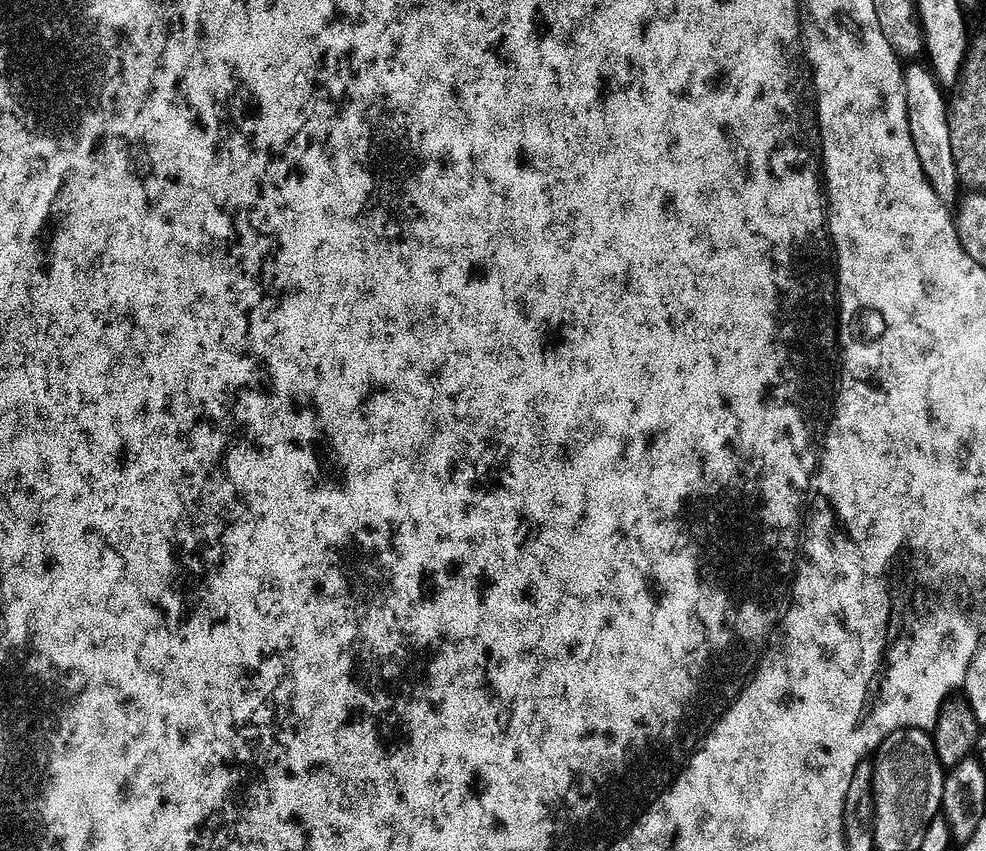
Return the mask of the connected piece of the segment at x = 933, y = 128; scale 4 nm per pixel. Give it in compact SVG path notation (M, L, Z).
M912 64L908 68L907 65L903 69L903 76L910 118L910 134L914 138L914 150L918 150L918 162L922 162L922 170L930 186L934 186L934 194L938 194L938 198L942 198L944 204L955 205L961 195L962 185L951 149L950 122L948 121L949 101L946 99L945 89L940 87L933 69L928 66L923 68L920 64Z

